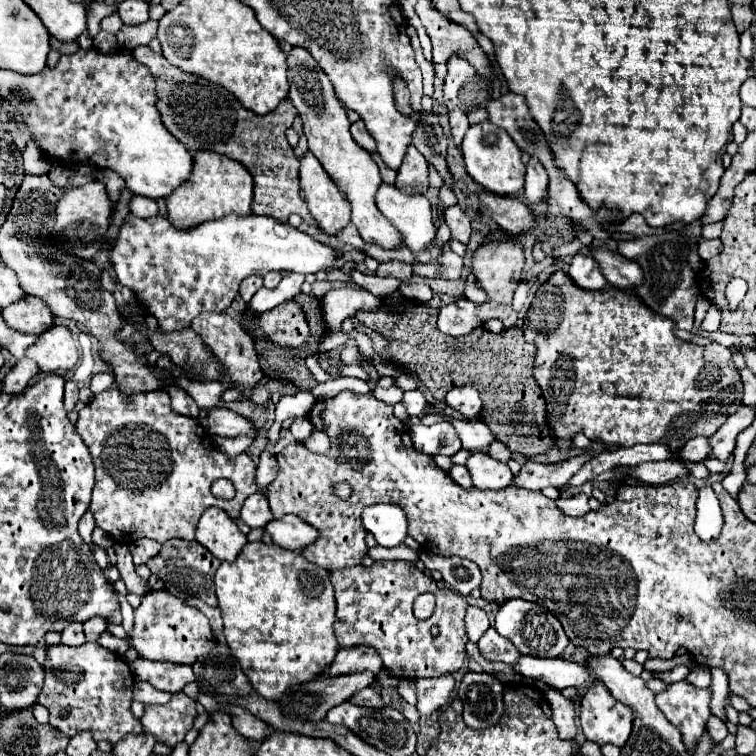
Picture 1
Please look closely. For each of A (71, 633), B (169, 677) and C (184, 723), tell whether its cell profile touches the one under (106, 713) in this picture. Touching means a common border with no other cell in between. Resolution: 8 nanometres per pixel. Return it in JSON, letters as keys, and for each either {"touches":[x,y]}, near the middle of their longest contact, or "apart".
{"A":{"touches":[72,645]},"B":{"touches":[131,672]},"C":{"touches":[141,724]}}

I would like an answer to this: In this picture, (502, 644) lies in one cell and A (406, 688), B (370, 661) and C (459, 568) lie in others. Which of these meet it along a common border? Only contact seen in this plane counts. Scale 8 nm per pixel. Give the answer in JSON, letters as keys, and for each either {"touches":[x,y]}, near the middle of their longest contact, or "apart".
{"A":"apart","B":"apart","C":"apart"}

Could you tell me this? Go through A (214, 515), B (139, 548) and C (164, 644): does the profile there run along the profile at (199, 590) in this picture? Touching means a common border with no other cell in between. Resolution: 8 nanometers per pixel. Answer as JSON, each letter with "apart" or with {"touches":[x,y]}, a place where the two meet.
{"A":{"touches":[208,550]},"B":{"touches":[155,555]},"C":{"touches":[175,596]}}

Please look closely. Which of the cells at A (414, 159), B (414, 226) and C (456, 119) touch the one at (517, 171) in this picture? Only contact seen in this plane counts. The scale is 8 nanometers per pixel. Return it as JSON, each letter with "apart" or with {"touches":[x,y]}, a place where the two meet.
{"A":"apart","B":"apart","C":{"touches":[464,136]}}

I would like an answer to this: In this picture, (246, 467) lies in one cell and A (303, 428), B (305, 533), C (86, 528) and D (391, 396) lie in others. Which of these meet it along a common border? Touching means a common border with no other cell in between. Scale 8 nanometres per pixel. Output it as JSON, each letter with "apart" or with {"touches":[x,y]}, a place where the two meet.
{"A":"apart","B":"apart","C":{"touches":[93,517]},"D":"apart"}

